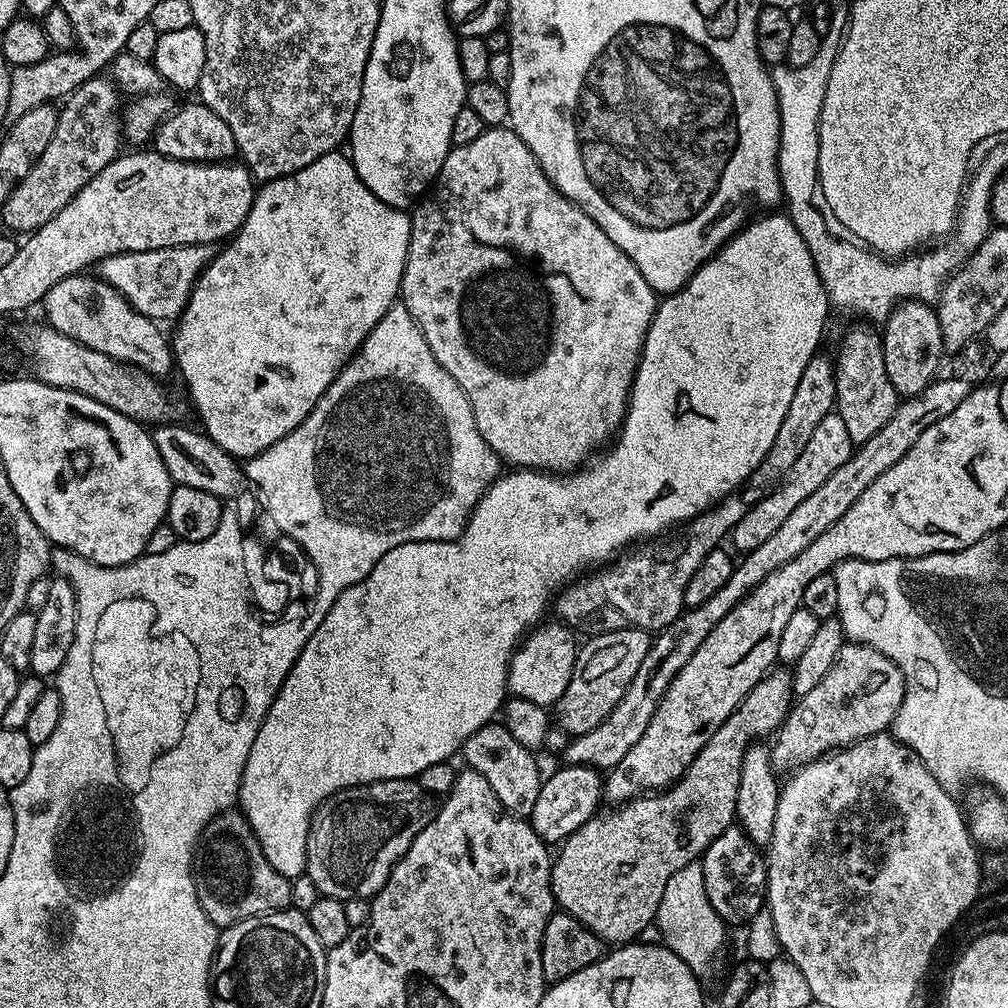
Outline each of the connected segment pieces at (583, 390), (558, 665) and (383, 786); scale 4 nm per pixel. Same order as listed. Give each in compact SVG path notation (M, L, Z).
M490 126L474 142L455 145L441 166L440 175L435 177L435 184L432 197L421 199L415 205L416 212L411 213L412 233L404 277L400 283L402 303L422 330L434 358L438 358L446 374L462 386L482 438L486 438L501 461L516 470L571 473L583 465L580 463L587 458L588 452L594 451L603 440L611 441L623 425L646 334L658 307L658 294L648 285L646 278L642 278L638 268L602 234L600 228L579 207L556 192L526 142L522 142L511 127Z
M541 623L539 626L533 627L527 633L522 646L513 651L512 658L508 662L507 686L507 691L512 696L526 698L526 702L534 702L541 706L555 706L562 698L566 686L570 684L572 668L576 664L578 640L575 640L577 637L574 635L573 629L569 628L567 624L555 623Z
M419 779L379 780L373 784L362 784L359 788L347 788L336 793L334 798L324 801L312 817L312 827L308 829L308 867L306 874L314 882L321 896L332 896L336 900L351 902L375 897L388 881L392 867L410 850L414 838L434 815L433 793L427 792Z

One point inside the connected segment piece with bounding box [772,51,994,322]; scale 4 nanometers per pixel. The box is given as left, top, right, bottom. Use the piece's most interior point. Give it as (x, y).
(855, 276)

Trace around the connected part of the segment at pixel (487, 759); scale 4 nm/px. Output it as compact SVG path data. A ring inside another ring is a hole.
M503 723L483 724L477 732L466 737L462 749L463 756L465 762L468 763L465 765L471 771L482 774L482 778L490 782L490 790L494 790L494 794L509 812L513 814L531 813L532 806L540 793L542 783L540 768L536 765L535 758L532 757L535 755L529 749L523 748L508 733Z

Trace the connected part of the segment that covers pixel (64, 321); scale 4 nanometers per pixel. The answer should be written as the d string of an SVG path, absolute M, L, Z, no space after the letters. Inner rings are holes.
M92 274L65 276L49 289L42 301L42 309L52 323L49 325L90 350L98 350L114 360L134 361L135 367L149 374L173 371L174 353L160 333L161 325L133 308L114 285L88 275Z

